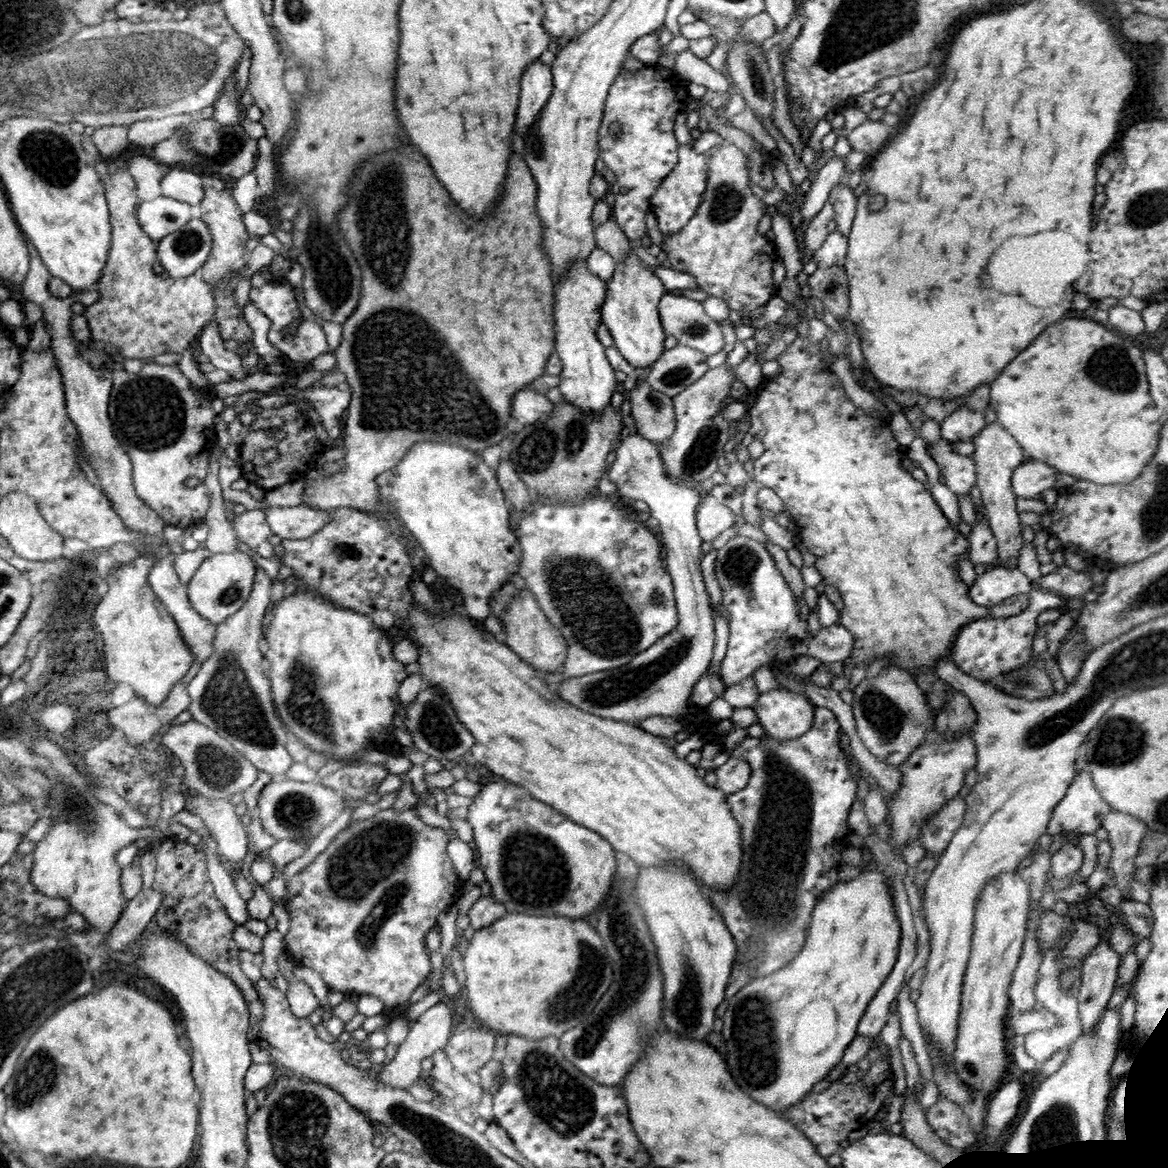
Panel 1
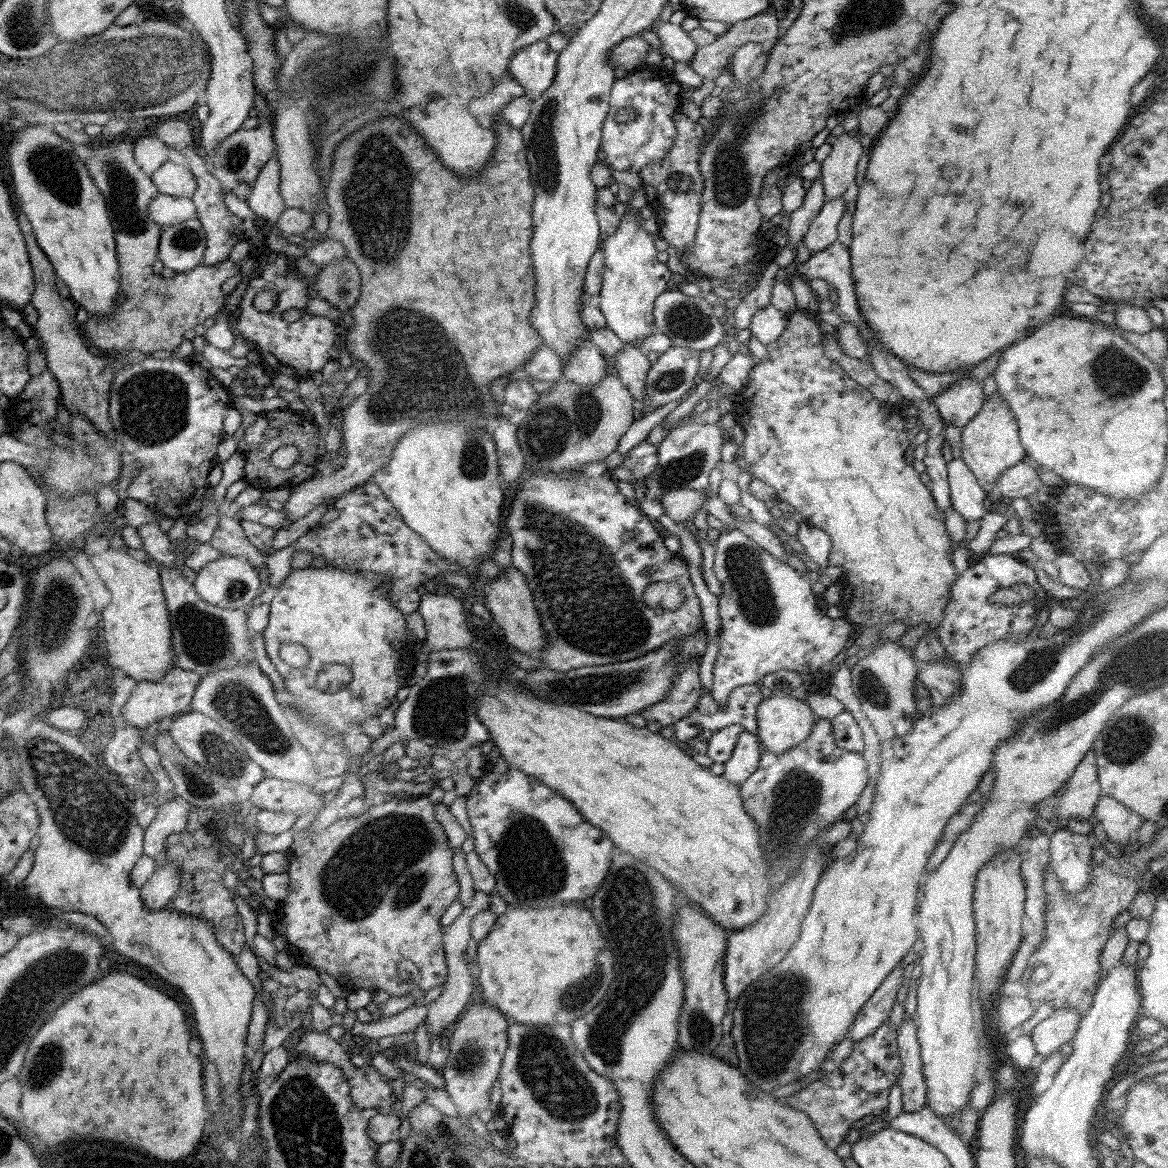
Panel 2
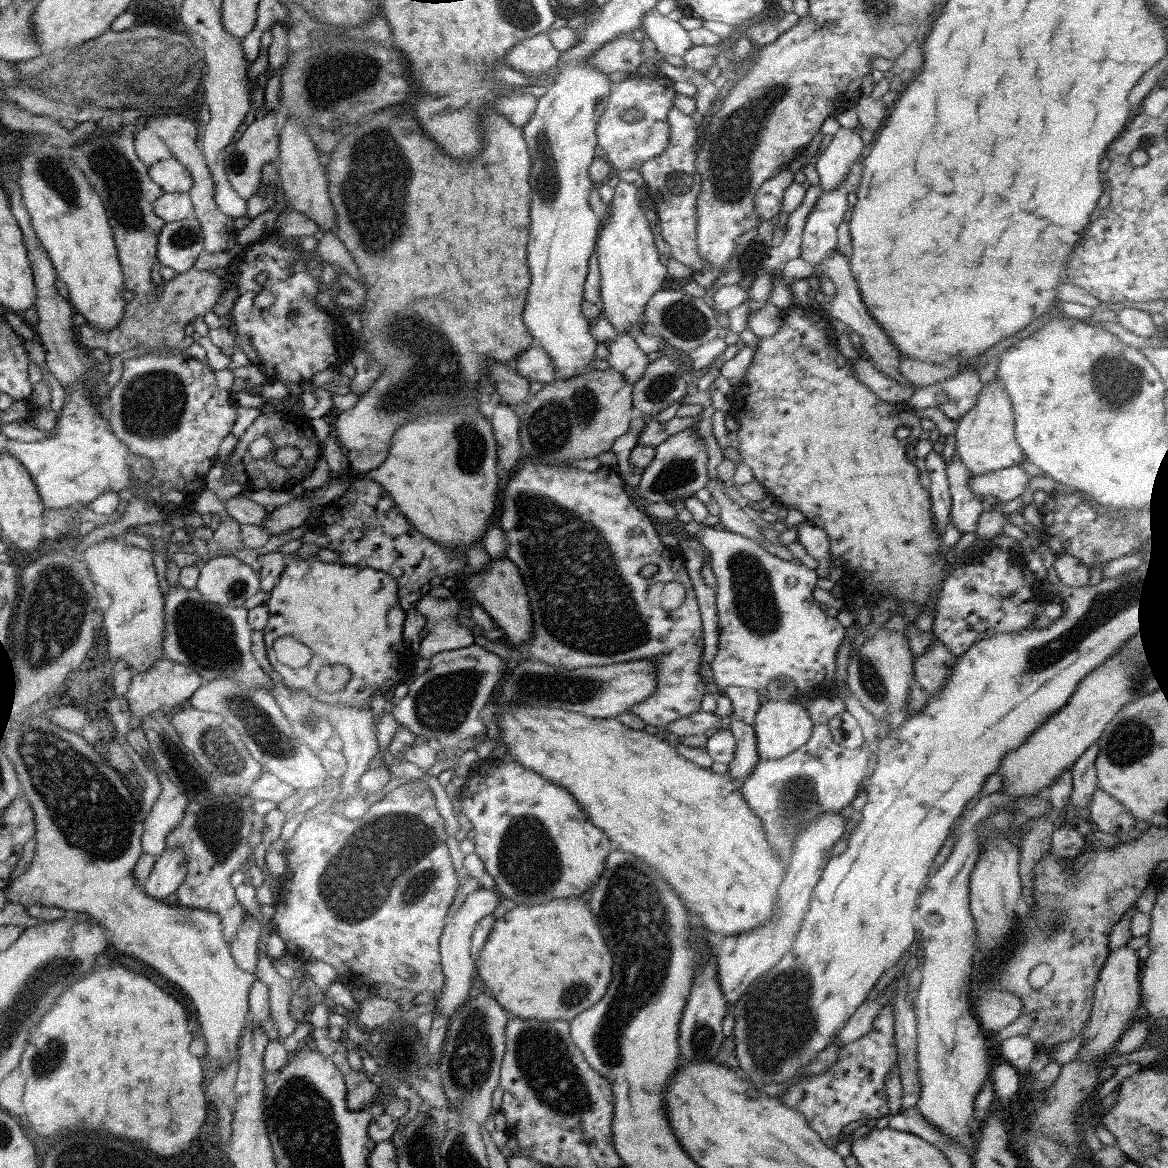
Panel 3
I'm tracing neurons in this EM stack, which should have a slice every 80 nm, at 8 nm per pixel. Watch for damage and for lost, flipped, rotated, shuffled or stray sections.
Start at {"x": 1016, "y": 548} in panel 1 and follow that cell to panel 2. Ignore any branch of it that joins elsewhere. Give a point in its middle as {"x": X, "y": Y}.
{"x": 991, "y": 442}

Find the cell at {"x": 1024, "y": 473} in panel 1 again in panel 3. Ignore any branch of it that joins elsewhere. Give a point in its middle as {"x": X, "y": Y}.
{"x": 1006, "y": 485}

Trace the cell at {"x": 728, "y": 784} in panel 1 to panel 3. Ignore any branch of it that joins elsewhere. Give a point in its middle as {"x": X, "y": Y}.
{"x": 746, "y": 756}

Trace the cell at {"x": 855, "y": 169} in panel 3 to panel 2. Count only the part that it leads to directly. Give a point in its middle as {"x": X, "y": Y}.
{"x": 823, "y": 233}

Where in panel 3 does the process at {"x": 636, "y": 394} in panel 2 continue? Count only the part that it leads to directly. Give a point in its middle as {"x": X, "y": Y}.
{"x": 625, "y": 357}

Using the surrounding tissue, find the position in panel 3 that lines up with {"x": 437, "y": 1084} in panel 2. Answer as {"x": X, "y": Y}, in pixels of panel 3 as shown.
{"x": 437, "y": 1084}

